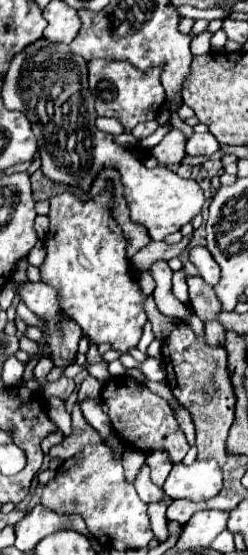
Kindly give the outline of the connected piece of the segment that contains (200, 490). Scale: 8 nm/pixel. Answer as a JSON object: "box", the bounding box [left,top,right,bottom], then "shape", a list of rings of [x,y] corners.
{"box":[162,460,222,502],"shape":[[[196,460],[190,466],[178,462],[162,488],[174,500],[188,498],[192,502],[202,502],[220,492],[222,470],[216,460]]]}

